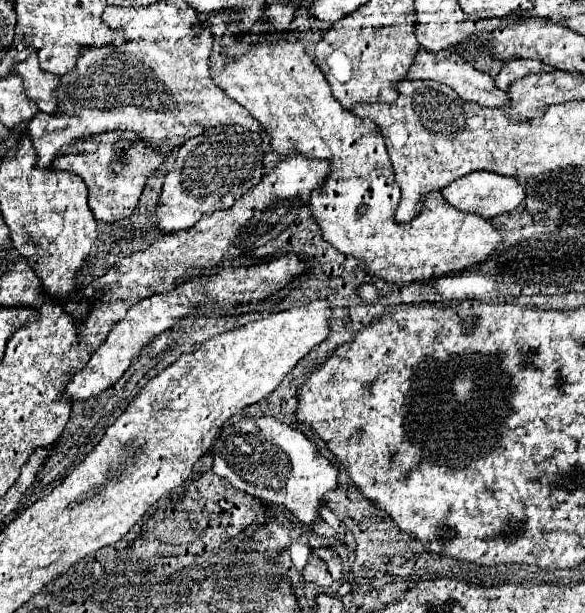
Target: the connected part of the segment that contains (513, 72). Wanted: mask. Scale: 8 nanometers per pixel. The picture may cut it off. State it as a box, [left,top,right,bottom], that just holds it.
[496,59,554,91]

